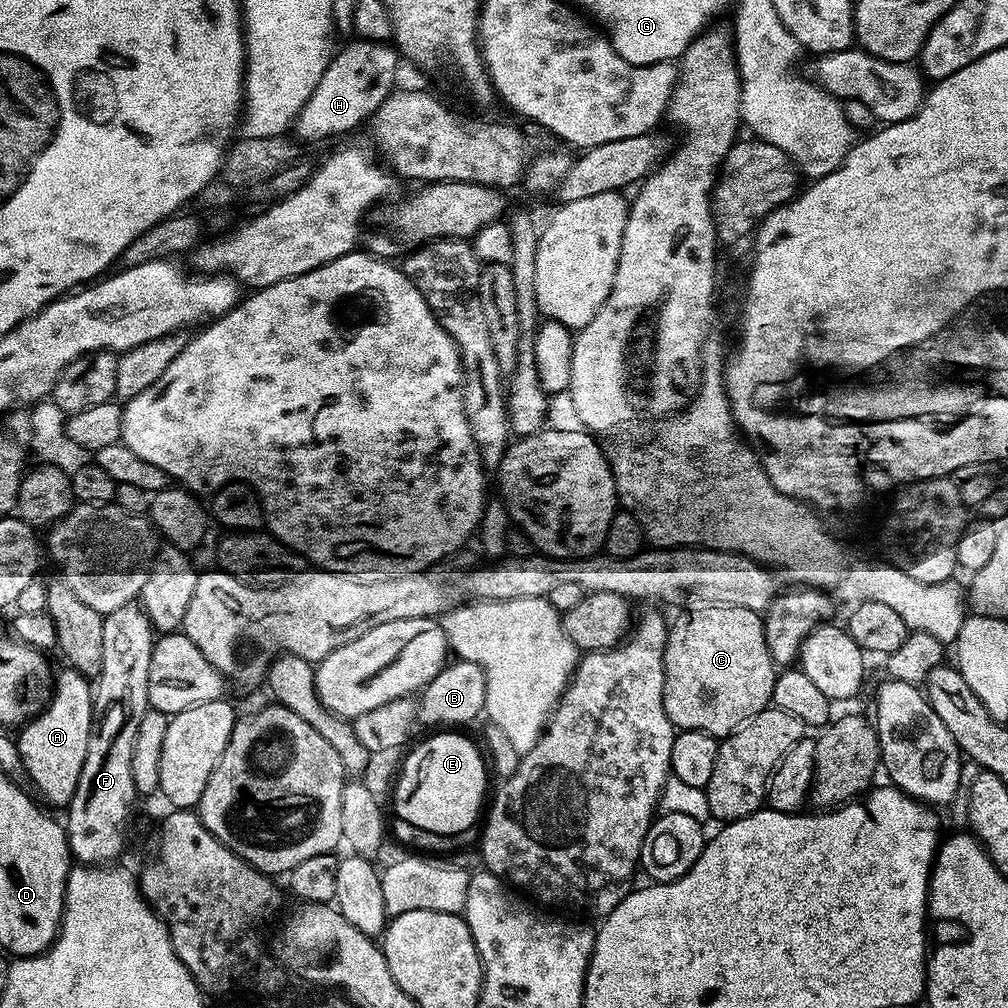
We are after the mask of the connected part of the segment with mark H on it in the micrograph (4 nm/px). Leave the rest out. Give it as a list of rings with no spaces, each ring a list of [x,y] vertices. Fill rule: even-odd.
[[[356,38],[353,41],[329,59],[328,69],[322,74],[314,94],[297,116],[294,133],[300,139],[312,142],[354,129],[363,121],[365,123],[393,91],[397,49],[379,40]]]

